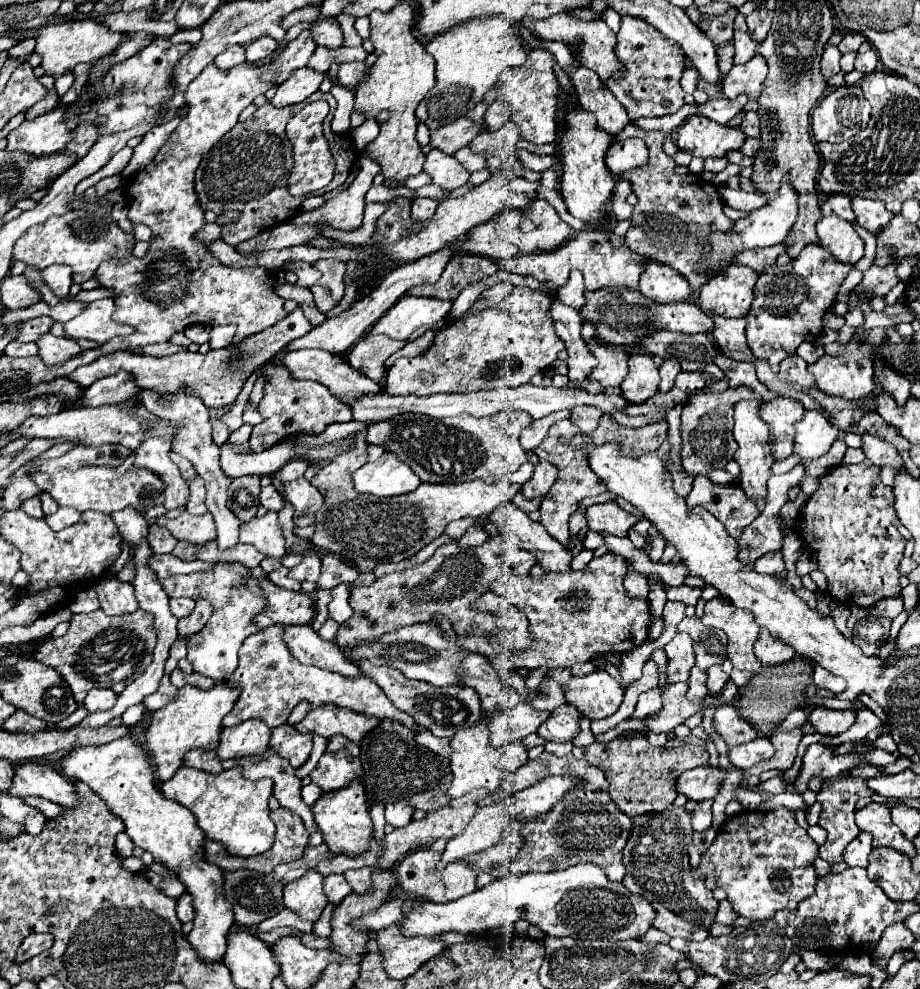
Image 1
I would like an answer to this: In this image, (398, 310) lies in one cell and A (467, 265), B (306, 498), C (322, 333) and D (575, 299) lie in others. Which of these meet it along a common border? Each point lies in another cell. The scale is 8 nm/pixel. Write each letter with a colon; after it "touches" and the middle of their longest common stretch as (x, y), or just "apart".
A: touches (429, 296)
B: apart
C: touches (384, 314)
D: apart

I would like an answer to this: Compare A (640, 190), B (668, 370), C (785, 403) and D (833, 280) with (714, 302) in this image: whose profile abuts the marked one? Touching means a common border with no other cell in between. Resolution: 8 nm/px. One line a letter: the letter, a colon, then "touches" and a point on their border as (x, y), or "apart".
A: touches (707, 281)
B: apart
C: apart
D: touches (752, 296)

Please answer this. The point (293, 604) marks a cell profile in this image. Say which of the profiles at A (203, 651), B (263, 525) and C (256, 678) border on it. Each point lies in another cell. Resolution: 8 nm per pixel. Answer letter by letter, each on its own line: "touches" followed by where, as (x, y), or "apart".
A: touches (266, 608)
B: apart
C: touches (273, 625)

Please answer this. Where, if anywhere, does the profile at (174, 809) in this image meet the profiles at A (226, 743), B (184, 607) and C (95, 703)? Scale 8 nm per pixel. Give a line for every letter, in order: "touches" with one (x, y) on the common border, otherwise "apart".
A: apart
B: apart
C: apart

